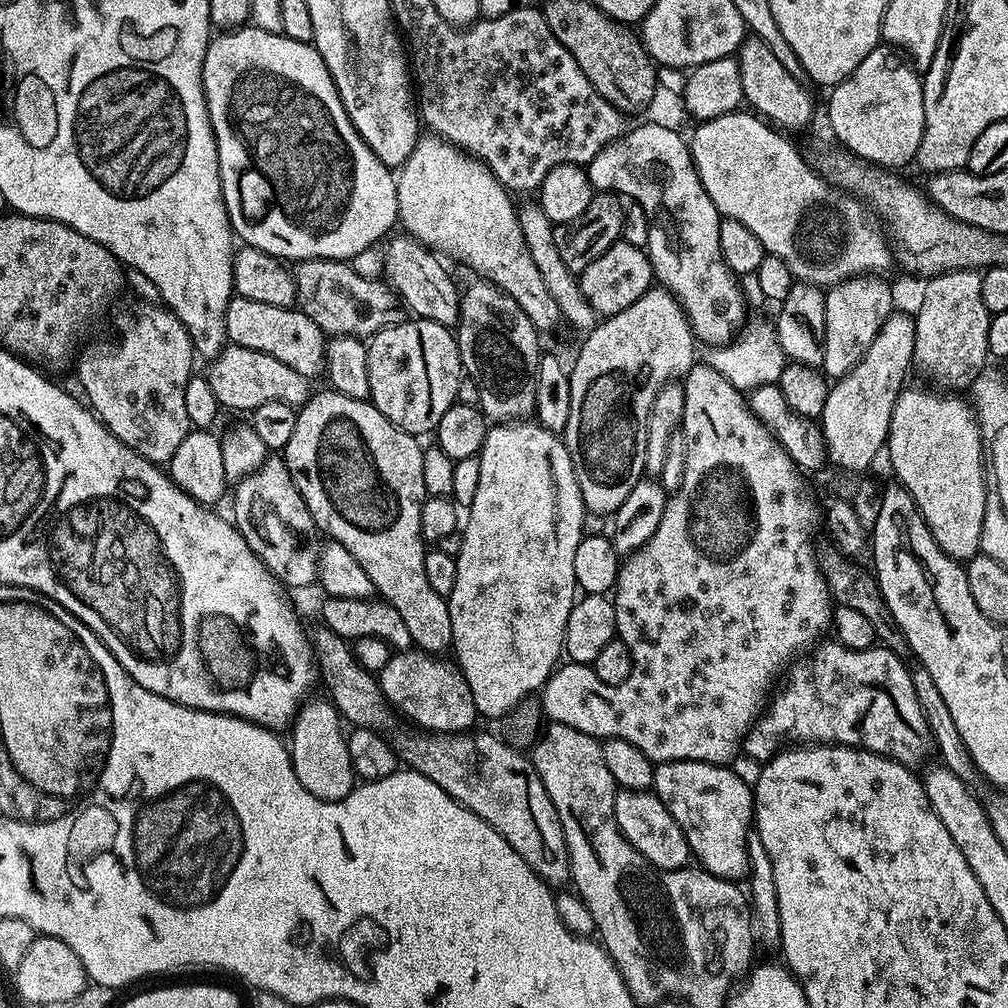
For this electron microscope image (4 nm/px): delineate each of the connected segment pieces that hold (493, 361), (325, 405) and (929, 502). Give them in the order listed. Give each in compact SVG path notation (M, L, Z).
M474 279L460 297L460 319L454 335L460 351L460 367L478 386L479 409L492 422L515 422L536 411L538 362L541 337L526 318L526 310L492 281Z
M325 390L325 392L318 393L317 396L316 393L309 395L308 399L304 401L302 407L297 411L296 421L294 422L294 435L290 438L288 445L282 449L282 455L286 466L290 470L290 478L294 478L294 486L298 486L298 490L302 494L302 498L306 502L306 506L321 533L329 541L346 546L346 550L350 550L350 554L354 554L354 558L358 558L358 566L362 566L362 570L366 570L366 574L370 574L370 582L373 589L378 593L379 599L383 600L385 604L394 606L394 610L398 610L398 614L402 614L402 619L406 621L406 627L410 629L412 643L419 651L429 654L444 654L444 651L447 653L452 646L450 610L448 609L447 599L440 596L438 590L434 590L434 586L430 586L430 582L426 582L426 566L424 565L426 542L420 537L422 506L426 499L424 483L422 482L424 448L420 443L421 441L412 433L404 432L398 426L391 424L368 400L350 398L341 392Z
M905 387L894 402L886 441L886 456L888 452L892 472L897 476L893 477L914 498L930 534L934 534L934 542L938 542L947 556L961 562L971 560L980 552L982 522L988 501L986 448L982 443L980 421L973 405L964 400L943 396L940 392L927 392L924 388Z

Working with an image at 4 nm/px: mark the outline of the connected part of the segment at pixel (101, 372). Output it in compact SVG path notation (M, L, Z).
M136 300L126 305L112 320L116 340L109 344L90 341L80 352L76 372L88 395L91 411L99 416L109 432L160 466L171 460L182 438L193 431L186 414L186 386L194 375L194 349L180 319L167 307L156 304Z

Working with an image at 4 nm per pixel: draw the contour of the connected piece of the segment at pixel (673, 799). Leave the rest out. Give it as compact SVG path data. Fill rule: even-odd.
M665 760L663 762L657 763L655 765L656 773L654 774L654 782L652 783L652 788L654 789L657 798L659 798L663 804L666 806L666 810L670 810L670 814L674 818L674 822L678 822L678 826L684 832L684 837L688 843L689 853L693 857L696 856L699 865L704 869L705 872L714 874L720 877L722 880L730 880L733 882L739 881L747 873L748 870L748 838L750 835L750 825L754 818L754 792L748 784L739 776L736 772L731 772L731 767L722 764L707 764L701 760Z

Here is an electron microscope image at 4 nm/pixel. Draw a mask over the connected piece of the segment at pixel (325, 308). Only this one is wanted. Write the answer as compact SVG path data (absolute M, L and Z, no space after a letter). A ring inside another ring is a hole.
M314 258L299 261L290 273L296 287L295 307L302 314L306 314L306 318L310 318L310 322L317 324L329 337L371 338L391 324L400 323L402 319L399 296L383 279L364 278L356 274L351 263Z

